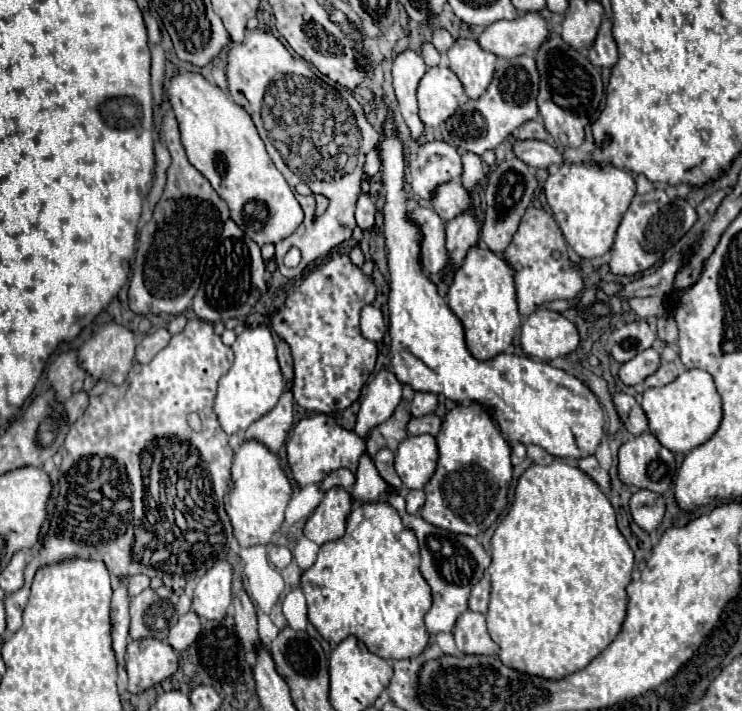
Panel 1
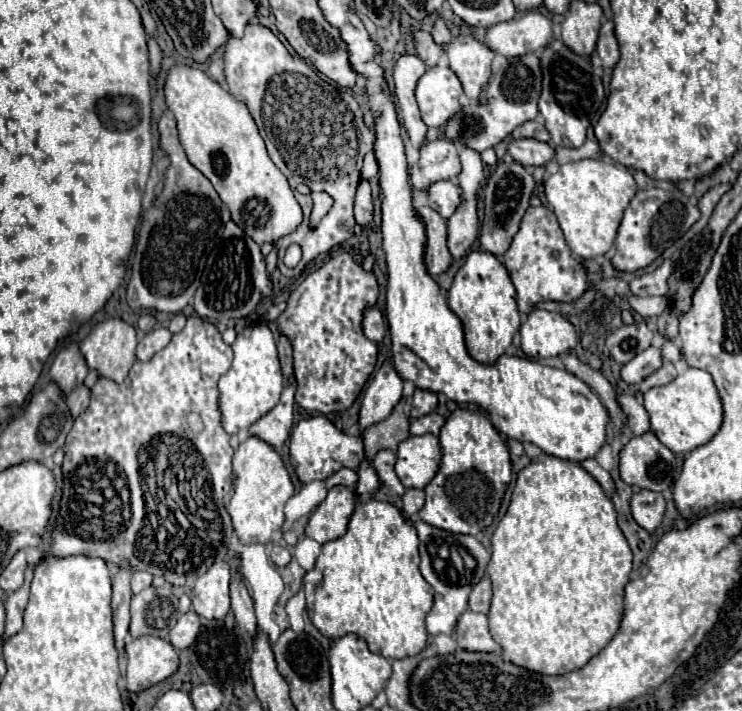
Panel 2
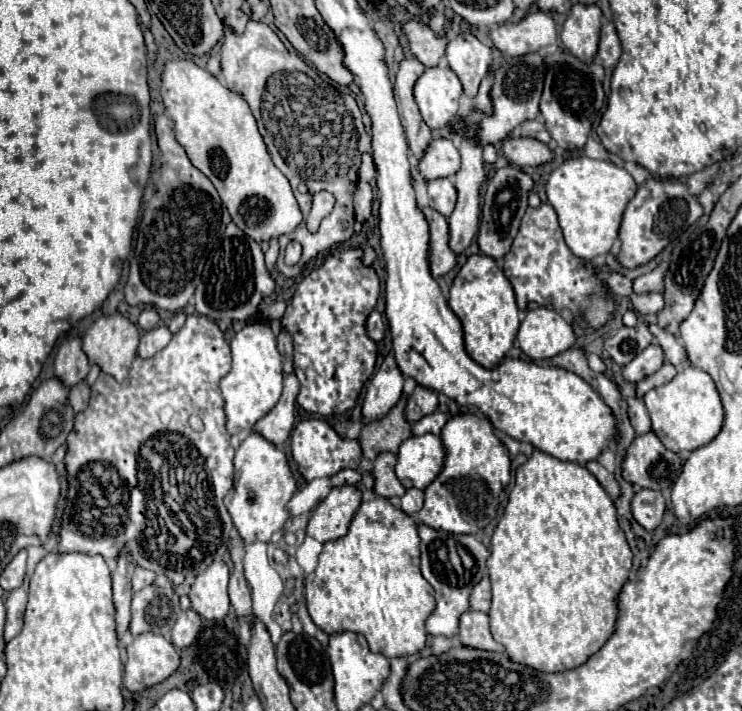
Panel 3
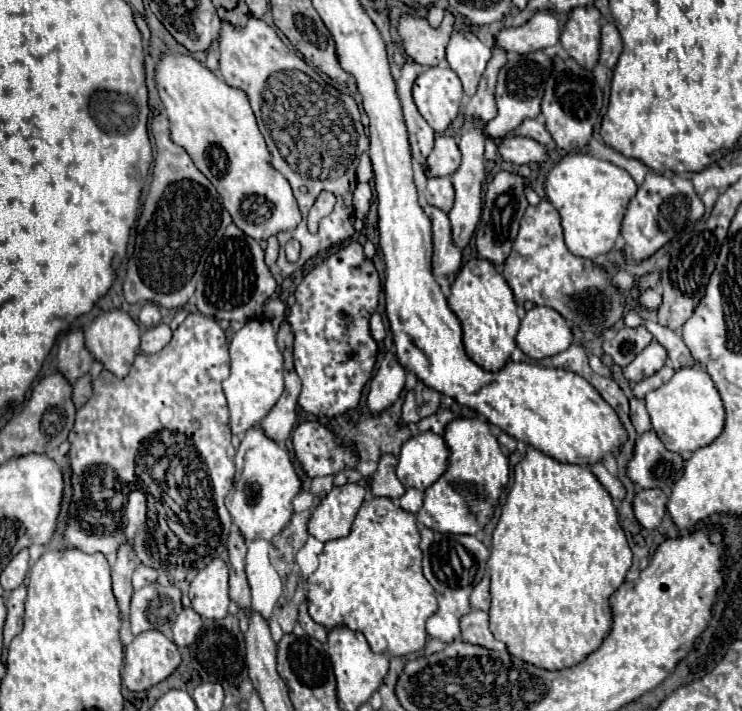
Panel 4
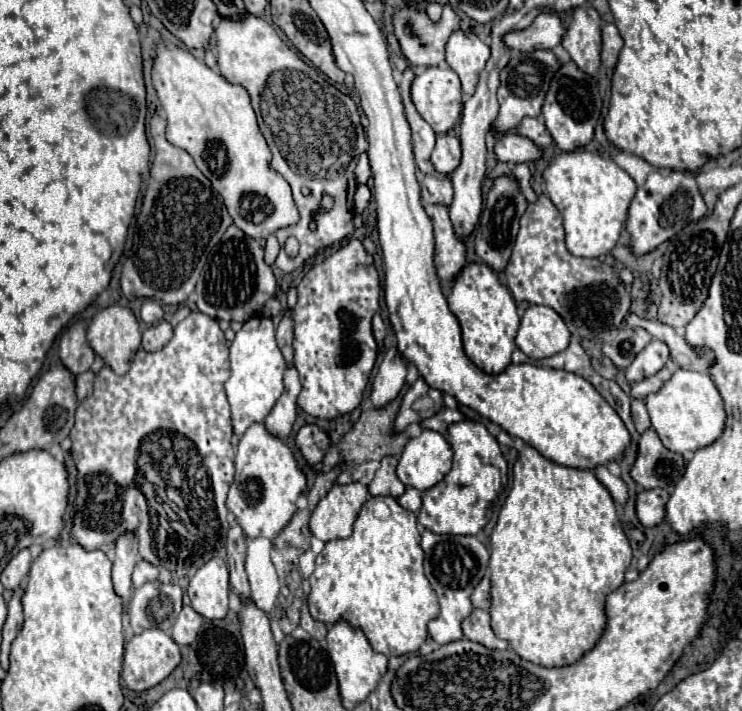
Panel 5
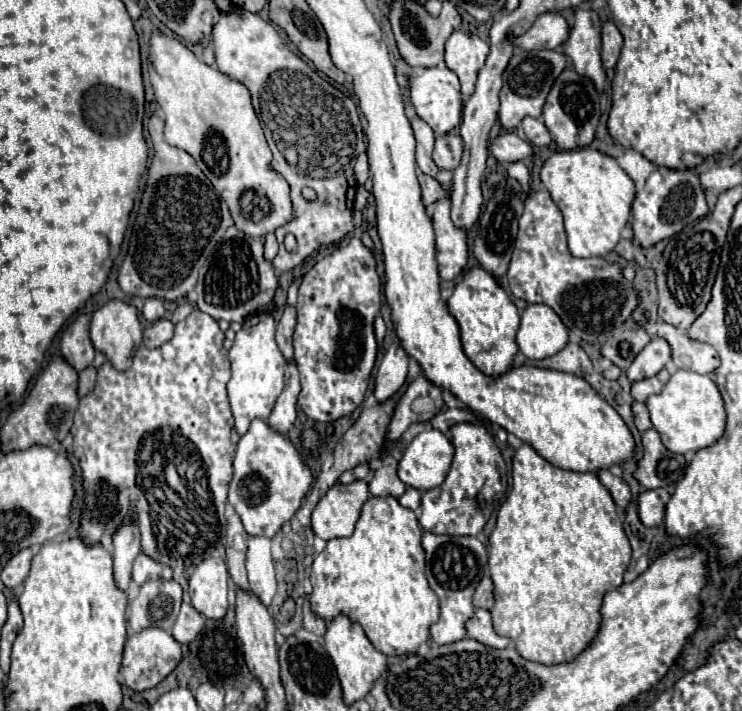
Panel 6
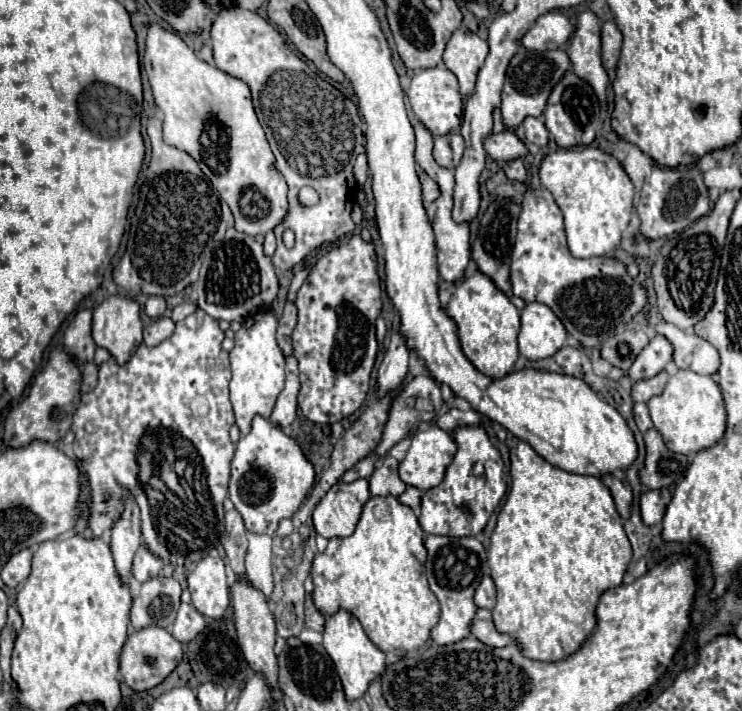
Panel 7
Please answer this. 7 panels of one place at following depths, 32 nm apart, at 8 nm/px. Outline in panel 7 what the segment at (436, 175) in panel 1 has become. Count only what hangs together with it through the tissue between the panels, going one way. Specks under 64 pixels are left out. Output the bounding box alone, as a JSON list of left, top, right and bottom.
[434,132,464,168]

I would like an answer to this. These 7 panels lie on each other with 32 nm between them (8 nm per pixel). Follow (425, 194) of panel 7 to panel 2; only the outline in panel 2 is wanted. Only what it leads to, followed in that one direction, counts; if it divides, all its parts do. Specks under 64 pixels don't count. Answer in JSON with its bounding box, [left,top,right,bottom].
[423,178,460,220]

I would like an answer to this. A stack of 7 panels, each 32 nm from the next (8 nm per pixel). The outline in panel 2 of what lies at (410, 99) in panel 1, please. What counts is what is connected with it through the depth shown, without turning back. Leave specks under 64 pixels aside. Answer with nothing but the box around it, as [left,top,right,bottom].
[394,54,428,150]

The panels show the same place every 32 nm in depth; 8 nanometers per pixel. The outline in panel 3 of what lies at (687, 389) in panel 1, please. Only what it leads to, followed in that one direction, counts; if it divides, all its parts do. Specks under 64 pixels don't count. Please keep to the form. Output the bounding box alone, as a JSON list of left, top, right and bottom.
[644,366,724,452]

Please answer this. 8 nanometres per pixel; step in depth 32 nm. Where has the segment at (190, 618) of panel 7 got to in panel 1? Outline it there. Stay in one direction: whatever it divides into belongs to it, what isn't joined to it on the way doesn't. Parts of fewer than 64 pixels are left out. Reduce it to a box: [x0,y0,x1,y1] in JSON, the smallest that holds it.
[168,612,200,652]

